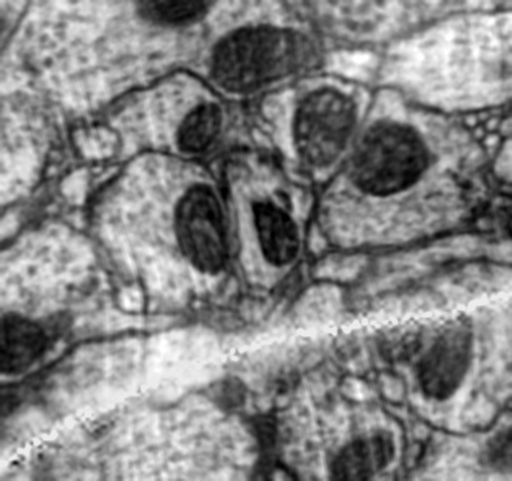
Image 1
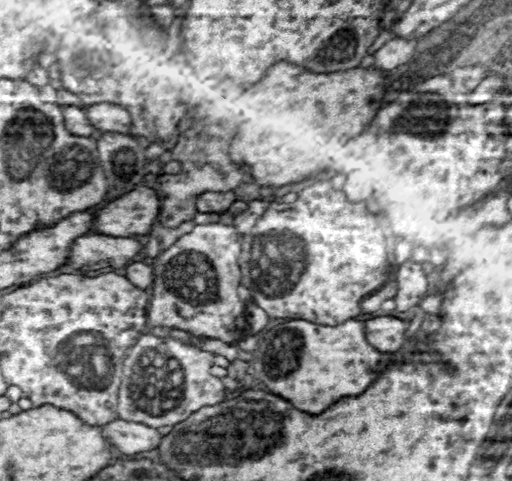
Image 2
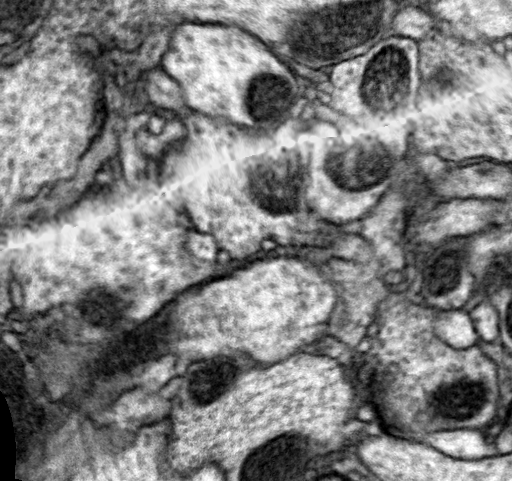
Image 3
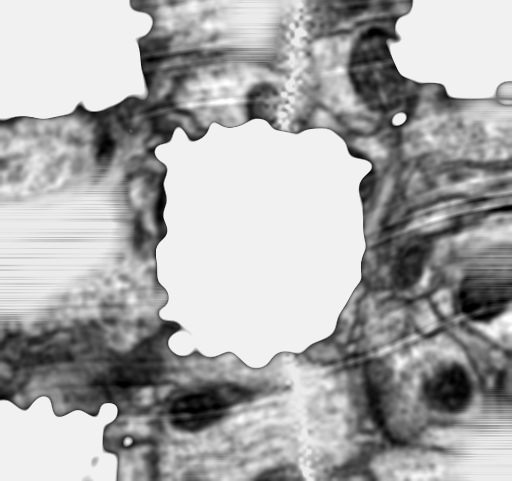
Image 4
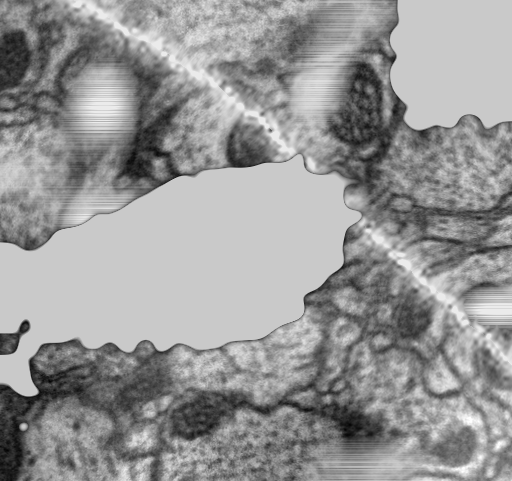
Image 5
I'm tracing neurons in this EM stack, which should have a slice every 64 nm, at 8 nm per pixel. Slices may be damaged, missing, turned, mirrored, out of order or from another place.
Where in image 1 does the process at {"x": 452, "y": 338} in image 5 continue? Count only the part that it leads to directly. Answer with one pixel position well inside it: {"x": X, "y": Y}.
{"x": 389, "y": 387}

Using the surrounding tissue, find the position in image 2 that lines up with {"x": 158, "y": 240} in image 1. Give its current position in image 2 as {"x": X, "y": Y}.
{"x": 329, "y": 244}

